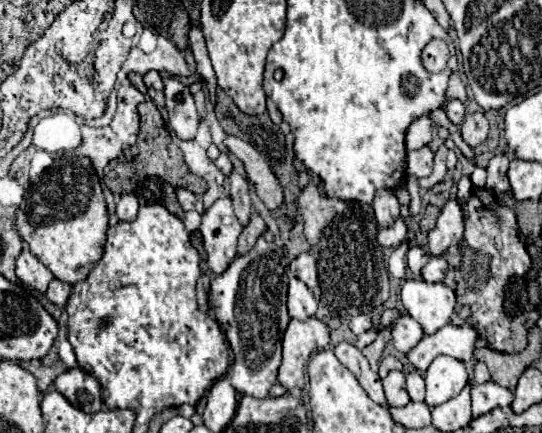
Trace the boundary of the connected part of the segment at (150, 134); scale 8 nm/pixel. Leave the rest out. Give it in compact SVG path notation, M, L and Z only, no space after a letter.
M142 102L138 106L140 114L140 132L138 132L138 142L130 150L140 150L140 176L158 176L164 182L168 182L174 188L186 188L192 194L200 196L206 190L206 182L200 176L194 176L188 166L184 166L184 156L180 150L172 144L172 138L164 126L164 120L160 112L156 110L154 102Z

